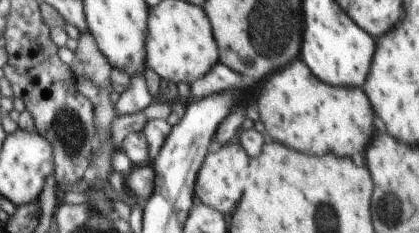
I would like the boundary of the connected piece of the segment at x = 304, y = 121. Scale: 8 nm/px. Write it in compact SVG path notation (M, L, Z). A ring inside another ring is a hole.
M299 58L267 78L259 92L257 106L259 118L273 140L307 154L325 156L325 152L333 152L337 158L352 160L353 154L363 152L373 134L373 110L365 91L325 84Z

